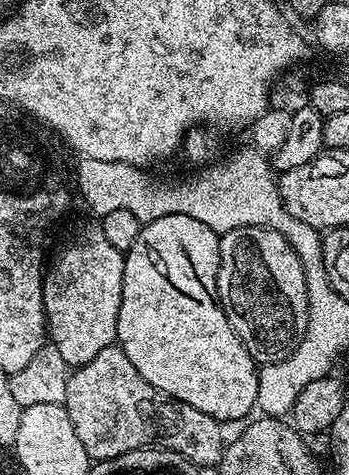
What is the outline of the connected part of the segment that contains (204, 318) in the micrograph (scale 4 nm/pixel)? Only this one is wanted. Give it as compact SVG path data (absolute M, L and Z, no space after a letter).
M184 215L157 217L157 221L143 224L137 241L133 241L133 249L125 252L123 264L125 265L125 273L121 285L121 309L117 317L115 338L117 345L125 353L125 357L129 357L129 361L133 361L137 373L141 373L141 377L145 377L145 381L149 381L149 385L153 385L158 391L164 391L166 395L172 395L177 401L185 401L185 405L193 405L193 409L201 409L201 413L209 413L209 417L220 421L243 418L243 420L246 420L256 410L259 367L252 355L245 349L245 345L237 337L235 330L229 325L223 307L219 304L219 286L217 285L219 235L216 231L209 229L209 225L201 225L201 221L197 221L193 217L185 217Z

